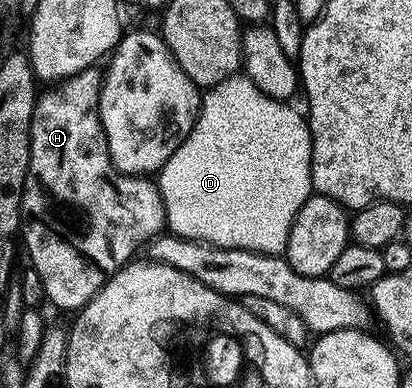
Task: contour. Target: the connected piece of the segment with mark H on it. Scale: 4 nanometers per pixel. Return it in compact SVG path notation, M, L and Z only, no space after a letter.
M91 66L77 72L75 76L67 76L51 92L46 92L37 97L34 106L34 117L30 123L30 165L26 175L26 185L22 191L22 223L20 225L20 240L25 244L70 244L78 257L86 259L87 265L99 268L105 274L113 274L123 267L131 259L130 256L138 247L149 245L155 236L159 235L166 228L166 211L162 195L158 189L157 183L153 179L143 178L141 176L128 176L125 172L120 172L118 167L112 162L106 135L102 129L102 119L98 116L98 100L102 97L102 82L104 79L101 71L97 72L97 67Z

